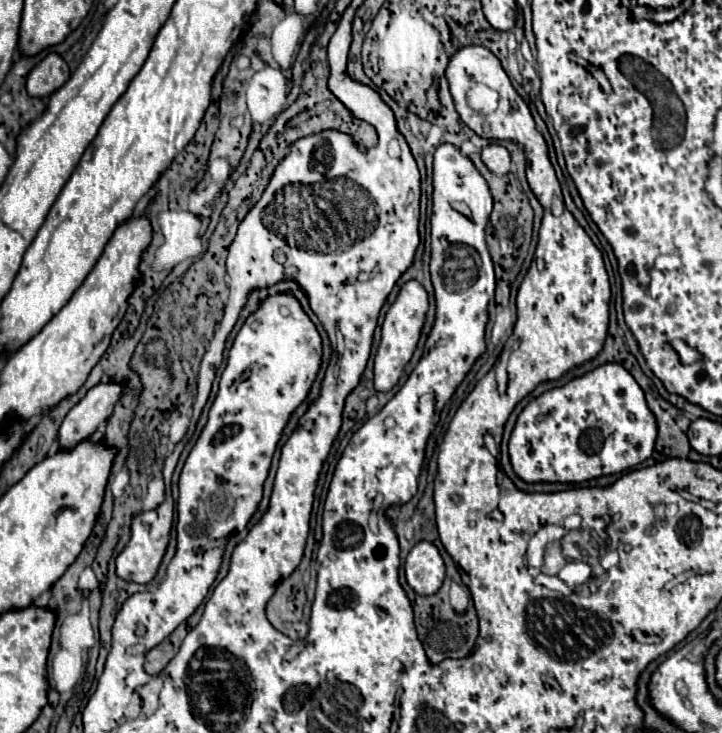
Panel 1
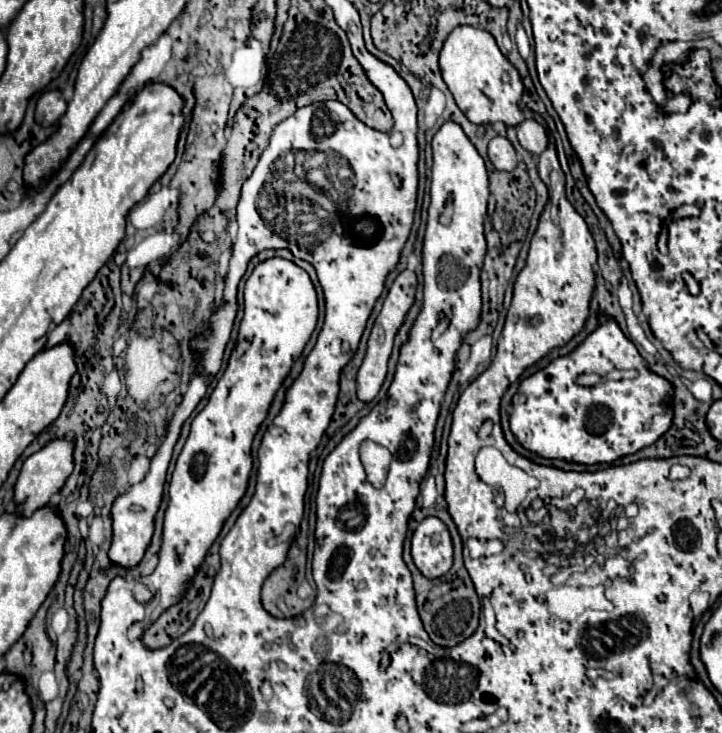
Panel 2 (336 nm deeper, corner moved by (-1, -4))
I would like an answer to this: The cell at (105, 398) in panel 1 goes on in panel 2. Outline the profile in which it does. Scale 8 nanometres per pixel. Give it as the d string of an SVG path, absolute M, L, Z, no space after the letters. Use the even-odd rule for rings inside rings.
M63 438L61 440L51 440L39 452L31 454L23 462L21 474L19 474L17 484L15 484L15 496L13 496L15 514L27 518L35 510L47 506L51 496L63 488L63 484L65 484L65 480L69 478L71 472L73 472L73 442L65 442Z

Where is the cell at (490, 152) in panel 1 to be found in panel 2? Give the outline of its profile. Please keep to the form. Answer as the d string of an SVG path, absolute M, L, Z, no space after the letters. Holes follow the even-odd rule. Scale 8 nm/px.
M495 136L489 142L489 160L497 170L515 170L517 166L517 154L513 144L505 136Z

